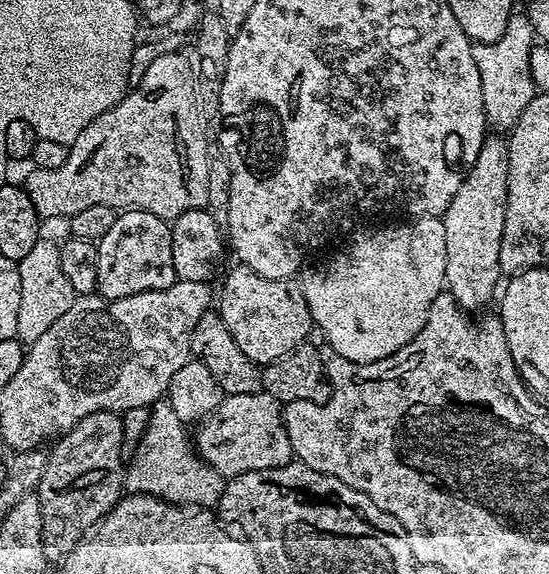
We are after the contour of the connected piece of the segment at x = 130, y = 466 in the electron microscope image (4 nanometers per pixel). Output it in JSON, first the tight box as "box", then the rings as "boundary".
{"box":[124,401,226,508],"boundary":[[[167,401],[154,404],[149,413],[147,429],[141,437],[130,463],[128,460],[124,475],[124,488],[130,493],[147,494],[161,501],[176,505],[195,505],[198,508],[214,508],[226,478],[197,456],[187,441],[186,424],[179,419]]]}

